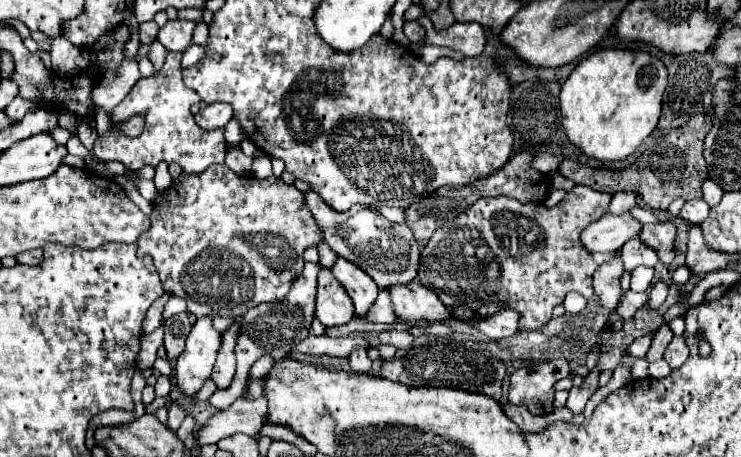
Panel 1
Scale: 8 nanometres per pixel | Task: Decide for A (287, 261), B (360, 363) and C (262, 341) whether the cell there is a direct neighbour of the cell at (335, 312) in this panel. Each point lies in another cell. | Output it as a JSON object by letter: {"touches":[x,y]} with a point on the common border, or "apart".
{"A":"apart","B":"apart","C":{"touches":[316,291]}}

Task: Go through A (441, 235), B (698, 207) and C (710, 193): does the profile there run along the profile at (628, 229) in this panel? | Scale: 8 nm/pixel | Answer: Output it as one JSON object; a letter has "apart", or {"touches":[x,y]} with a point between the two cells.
{"A":{"touches":[582,232]},"B":"apart","C":"apart"}

